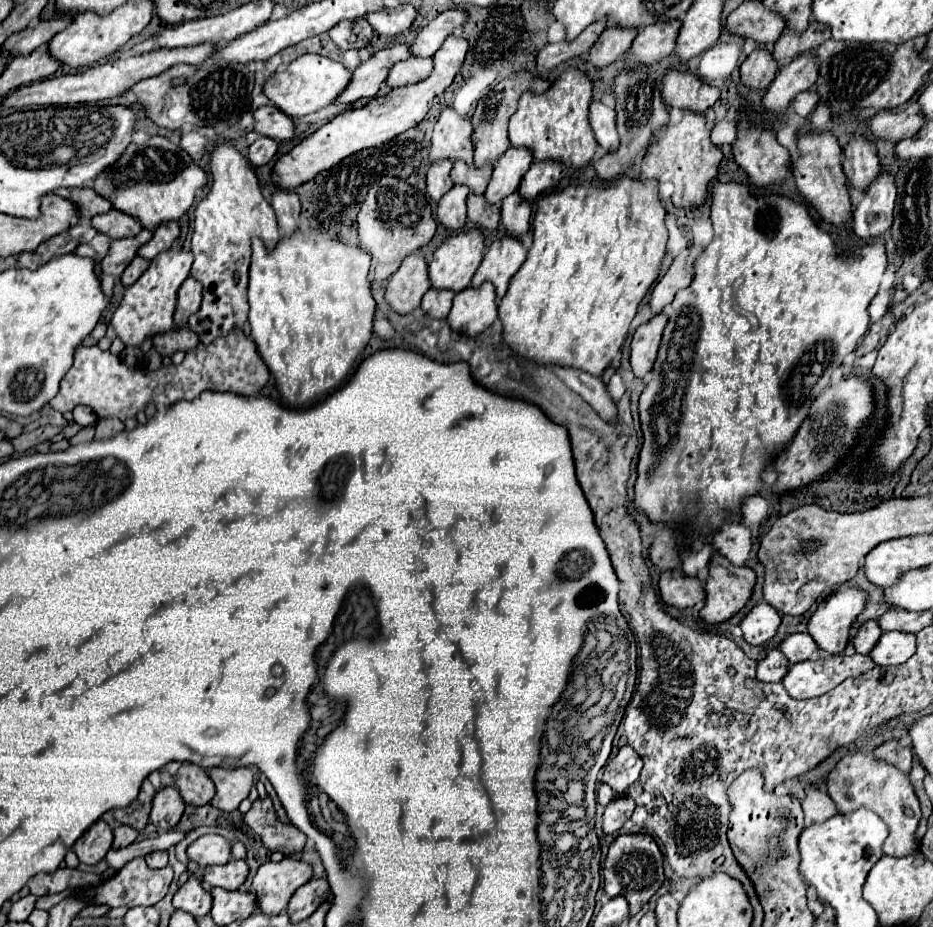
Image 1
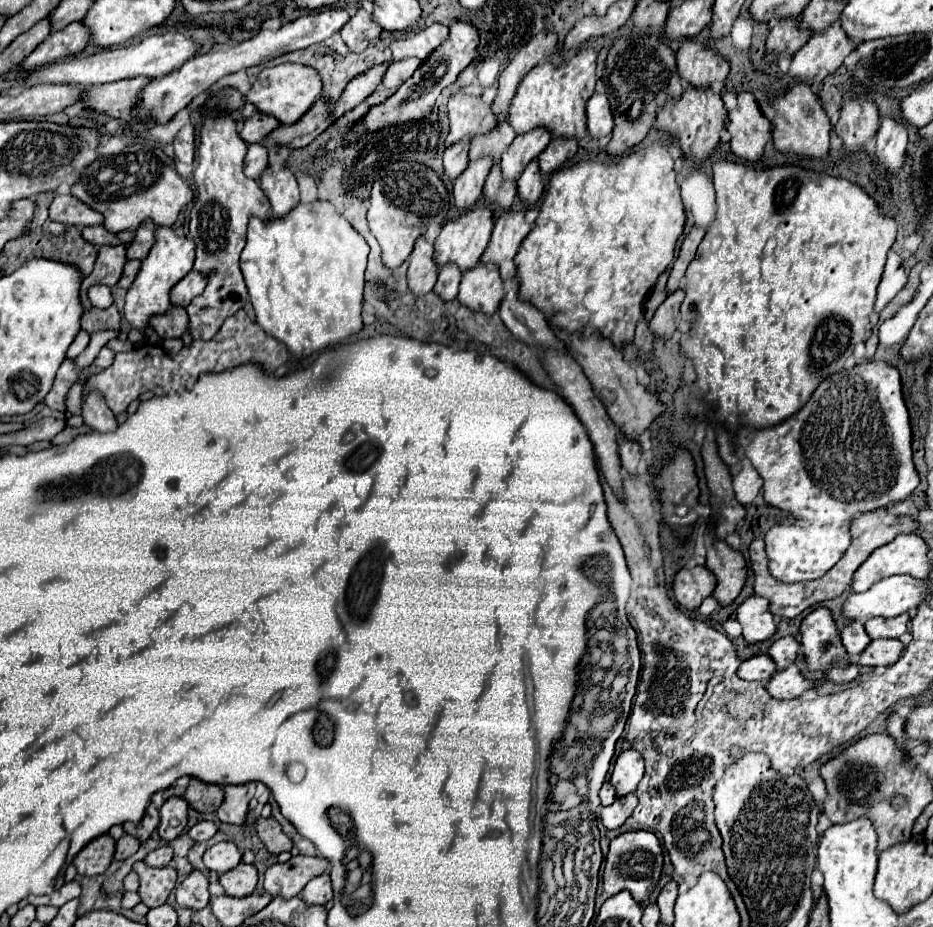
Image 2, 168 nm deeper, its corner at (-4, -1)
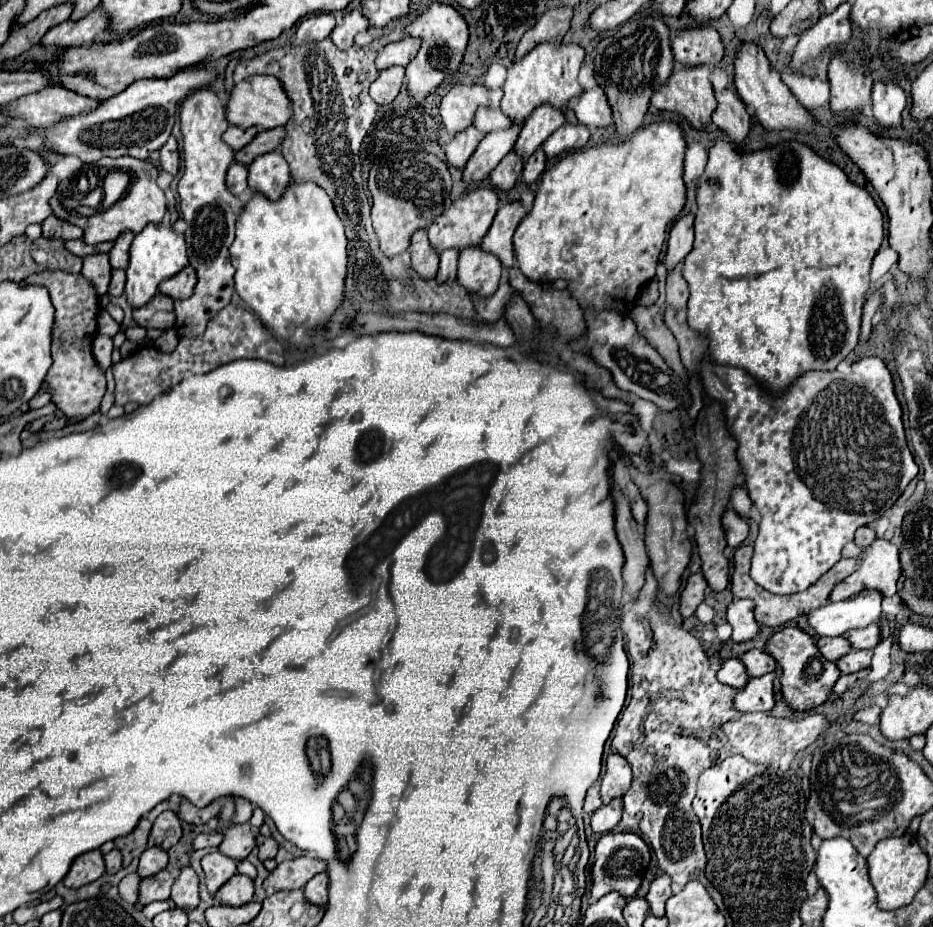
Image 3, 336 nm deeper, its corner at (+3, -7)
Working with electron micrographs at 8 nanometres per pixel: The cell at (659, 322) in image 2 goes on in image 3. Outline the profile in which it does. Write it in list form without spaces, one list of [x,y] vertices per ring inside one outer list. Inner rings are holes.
[[[676,266],[674,270],[668,272],[666,304],[680,310],[680,308],[686,308],[686,302],[688,302],[688,282],[682,276],[682,268]]]

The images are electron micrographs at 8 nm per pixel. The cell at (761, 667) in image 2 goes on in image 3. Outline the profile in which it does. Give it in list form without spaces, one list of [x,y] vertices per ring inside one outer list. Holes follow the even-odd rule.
[[[730,658],[730,660],[724,660],[722,662],[722,668],[718,670],[718,680],[722,684],[728,684],[736,690],[740,690],[744,686],[744,682],[748,680],[748,674],[744,670],[744,664],[738,660],[738,658]]]

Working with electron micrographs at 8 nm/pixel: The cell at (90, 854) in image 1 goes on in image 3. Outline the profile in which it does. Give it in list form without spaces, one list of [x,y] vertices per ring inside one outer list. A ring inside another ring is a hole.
[[[92,850],[78,856],[72,862],[70,872],[64,876],[62,882],[66,888],[80,888],[84,884],[98,880],[102,874],[104,874],[104,856],[100,850]]]

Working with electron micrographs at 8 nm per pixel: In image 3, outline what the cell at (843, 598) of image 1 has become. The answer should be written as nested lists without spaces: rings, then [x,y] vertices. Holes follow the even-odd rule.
[[[782,628],[766,642],[764,652],[768,652],[782,666],[780,690],[784,702],[792,710],[812,710],[828,700],[832,686],[840,676],[840,670],[836,670],[834,662],[828,662],[824,656],[820,656],[814,640],[806,632],[802,632],[800,628]]]

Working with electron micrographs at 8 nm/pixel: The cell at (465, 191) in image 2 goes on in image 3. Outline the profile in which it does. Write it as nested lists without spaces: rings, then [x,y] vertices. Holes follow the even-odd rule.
[[[514,122],[506,130],[494,130],[484,136],[484,140],[478,144],[476,152],[470,156],[464,168],[464,180],[468,186],[482,182],[496,168],[496,164],[512,150],[522,126],[524,124]]]

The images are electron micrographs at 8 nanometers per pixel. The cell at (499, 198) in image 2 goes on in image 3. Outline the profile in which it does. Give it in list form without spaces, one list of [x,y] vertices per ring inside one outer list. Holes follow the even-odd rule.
[[[514,150],[504,156],[500,160],[500,164],[492,170],[490,174],[490,182],[494,188],[500,188],[500,190],[510,190],[518,178],[518,174],[522,172],[522,166],[524,166],[524,158],[520,154],[516,154]]]

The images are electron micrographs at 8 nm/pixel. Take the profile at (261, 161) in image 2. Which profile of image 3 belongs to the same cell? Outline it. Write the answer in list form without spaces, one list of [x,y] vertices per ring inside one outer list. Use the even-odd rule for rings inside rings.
[[[236,162],[228,168],[228,174],[226,174],[226,186],[228,186],[228,190],[230,190],[234,196],[244,196],[244,192],[248,190],[246,174],[248,174],[248,168],[236,166]]]

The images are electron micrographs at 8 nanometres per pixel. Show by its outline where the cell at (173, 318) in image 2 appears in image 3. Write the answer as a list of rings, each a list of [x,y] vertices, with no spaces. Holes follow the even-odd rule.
[[[156,292],[152,302],[148,302],[146,306],[134,308],[134,320],[136,324],[144,328],[158,328],[158,330],[172,328],[174,326],[174,300],[162,292]]]

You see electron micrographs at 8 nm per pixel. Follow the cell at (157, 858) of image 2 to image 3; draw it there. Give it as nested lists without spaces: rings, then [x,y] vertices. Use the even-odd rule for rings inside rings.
[[[148,848],[144,850],[144,854],[140,856],[140,866],[138,866],[138,874],[142,878],[148,878],[148,876],[154,876],[156,872],[164,870],[168,864],[168,854],[160,848]]]

